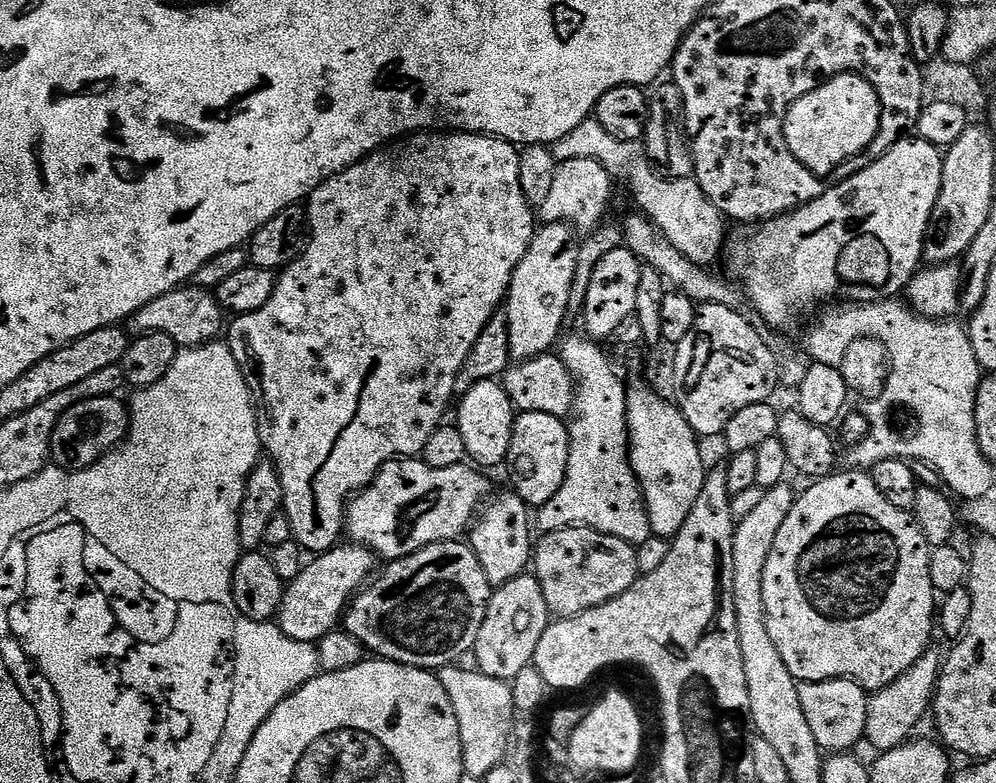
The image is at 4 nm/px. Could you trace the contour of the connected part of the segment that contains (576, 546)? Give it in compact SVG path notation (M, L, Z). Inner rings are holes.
M575 527L559 528L539 537L534 548L534 575L546 594L549 613L563 618L577 616L618 598L630 590L641 570L633 545L622 538L595 532L593 528Z

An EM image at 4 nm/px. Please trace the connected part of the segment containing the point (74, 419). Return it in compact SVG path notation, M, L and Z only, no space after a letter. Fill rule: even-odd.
M99 396L75 404L69 412L60 416L52 435L50 460L55 467L69 472L81 472L91 464L97 464L107 452L112 451L128 435L130 408L116 396Z

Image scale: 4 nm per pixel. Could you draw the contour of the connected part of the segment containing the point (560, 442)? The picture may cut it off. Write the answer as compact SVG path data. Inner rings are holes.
M520 412L516 417L516 425L512 427L512 441L508 451L507 467L512 467L512 484L516 495L524 499L525 504L539 510L562 486L566 478L568 465L568 424L554 414L538 414L537 412Z

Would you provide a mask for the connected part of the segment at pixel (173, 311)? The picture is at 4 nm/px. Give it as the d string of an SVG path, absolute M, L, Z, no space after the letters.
M249 266L239 270L236 274L226 278L224 282L214 288L216 300L211 296L211 291L197 286L181 286L172 292L167 292L162 298L158 298L152 304L147 304L141 312L133 314L130 328L133 333L147 334L161 332L172 336L176 345L180 348L200 348L203 344L213 343L216 336L225 327L224 316L220 313L220 304L226 311L236 316L244 316L254 310L262 310L266 302L276 289L278 276L271 268L258 268Z

